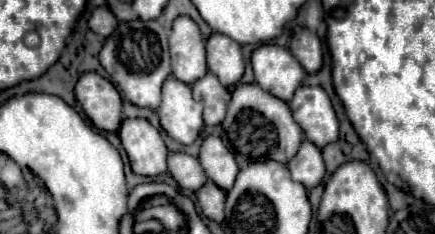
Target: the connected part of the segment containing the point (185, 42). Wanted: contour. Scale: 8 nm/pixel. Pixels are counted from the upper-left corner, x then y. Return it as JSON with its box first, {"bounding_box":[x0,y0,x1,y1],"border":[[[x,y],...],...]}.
{"bounding_box":[169,16,207,84],"border":[[[179,16],[169,34],[173,74],[185,84],[193,84],[207,74],[205,40],[189,16]]]}

